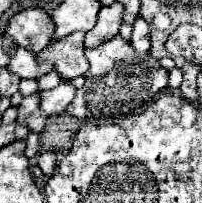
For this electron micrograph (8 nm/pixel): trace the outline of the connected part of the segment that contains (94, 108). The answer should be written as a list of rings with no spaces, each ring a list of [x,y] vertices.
[[[115,35],[109,41],[93,49],[85,49],[89,61],[89,71],[85,73],[85,85],[77,89],[73,101],[67,105],[67,113],[81,119],[115,119],[127,113],[139,111],[149,103],[159,91],[167,87],[169,71],[159,65],[151,55],[133,51],[131,43],[121,35]]]

